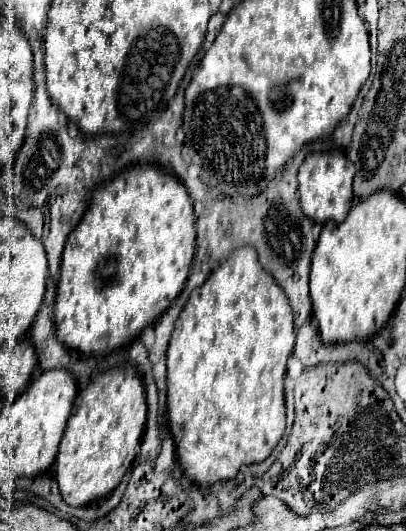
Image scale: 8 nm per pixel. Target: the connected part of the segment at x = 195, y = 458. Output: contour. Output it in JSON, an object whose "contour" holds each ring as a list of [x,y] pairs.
{"contour":[[[250,245],[234,249],[230,253],[230,257],[218,269],[214,269],[210,273],[210,277],[204,281],[204,285],[190,293],[188,303],[184,305],[182,313],[178,315],[178,319],[174,323],[170,345],[166,351],[166,363],[168,363],[168,413],[166,415],[168,415],[168,427],[170,427],[170,433],[174,439],[174,447],[176,447],[176,457],[182,463],[184,473],[188,473],[190,479],[196,481],[198,485],[212,485],[212,483],[236,477],[240,465],[264,461],[270,455],[270,451],[276,447],[276,443],[280,441],[280,437],[284,433],[284,425],[286,425],[286,415],[284,415],[286,361],[294,347],[294,323],[292,321],[294,321],[294,311],[290,311],[290,301],[286,299],[284,291],[278,287],[274,277],[262,269],[262,265],[258,261],[258,253]]]}

